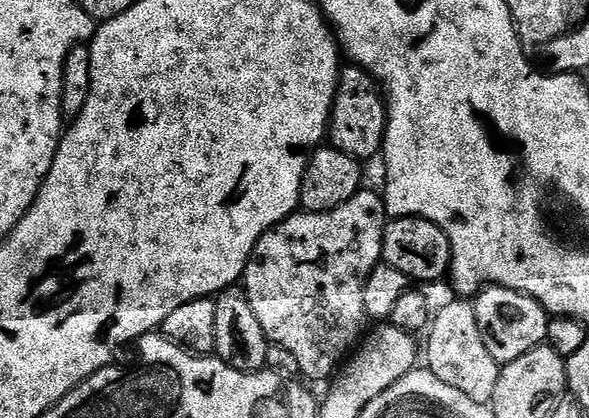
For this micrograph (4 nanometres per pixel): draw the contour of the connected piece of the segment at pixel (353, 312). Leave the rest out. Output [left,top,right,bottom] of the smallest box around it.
[242,189,385,380]

